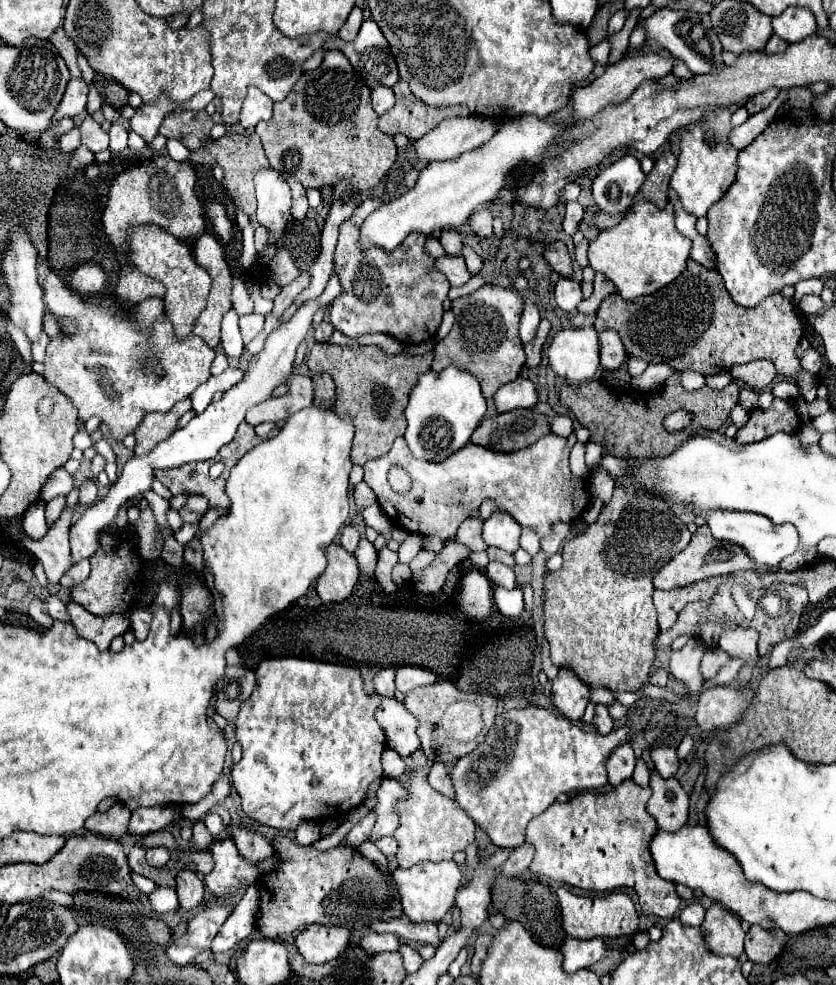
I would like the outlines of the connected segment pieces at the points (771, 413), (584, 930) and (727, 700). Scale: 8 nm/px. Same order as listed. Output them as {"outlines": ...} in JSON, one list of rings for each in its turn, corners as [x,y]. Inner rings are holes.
{"outlines":[[[[775,400],[769,410],[753,410],[749,416],[747,426],[743,426],[737,432],[737,444],[749,444],[759,442],[763,438],[769,438],[777,432],[793,434],[799,430],[799,416],[795,410],[795,404],[789,400]]],[[[557,888],[557,902],[561,906],[561,918],[563,918],[563,928],[567,936],[571,938],[615,938],[615,936],[633,936],[639,930],[639,916],[637,910],[627,894],[615,892],[615,894],[605,894],[605,896],[577,896],[567,892],[565,888]]],[[[717,686],[701,692],[695,721],[703,731],[713,728],[729,728],[741,720],[743,712],[751,706],[753,690],[741,690],[731,686]]]]}

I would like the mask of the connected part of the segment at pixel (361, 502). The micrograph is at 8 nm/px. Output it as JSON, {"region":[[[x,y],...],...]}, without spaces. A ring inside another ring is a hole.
{"region":[[[361,482],[361,484],[357,484],[355,486],[355,504],[357,504],[357,510],[361,510],[361,506],[369,506],[369,504],[375,504],[377,500],[375,500],[375,492],[371,492],[371,488],[365,484],[365,482]]]}

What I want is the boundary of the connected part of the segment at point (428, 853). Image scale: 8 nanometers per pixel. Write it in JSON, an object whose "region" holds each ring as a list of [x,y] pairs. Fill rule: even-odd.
{"region":[[[425,766],[409,772],[407,794],[407,800],[399,800],[395,806],[399,814],[399,828],[394,834],[398,842],[396,858],[401,868],[411,868],[421,862],[451,860],[457,850],[465,850],[475,840],[473,820],[459,808],[459,804],[455,804],[455,800],[431,788]]]}

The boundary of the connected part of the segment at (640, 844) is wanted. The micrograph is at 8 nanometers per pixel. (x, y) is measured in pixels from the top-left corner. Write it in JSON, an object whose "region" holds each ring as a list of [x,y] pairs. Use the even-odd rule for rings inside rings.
{"region":[[[623,780],[605,792],[579,792],[563,804],[551,804],[525,828],[525,842],[535,848],[529,870],[591,892],[629,886],[635,888],[645,914],[673,918],[681,910],[681,898],[675,894],[675,884],[655,872],[649,854],[649,842],[657,830],[655,820],[645,810],[649,796],[651,788]]]}

